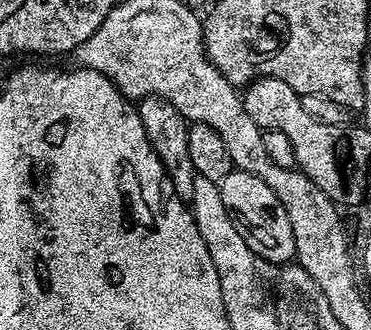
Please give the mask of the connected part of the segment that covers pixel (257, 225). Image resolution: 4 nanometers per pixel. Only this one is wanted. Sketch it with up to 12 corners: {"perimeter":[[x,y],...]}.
{"perimeter":[[232,168],[221,201],[257,256],[294,259],[281,200],[253,172]]}

